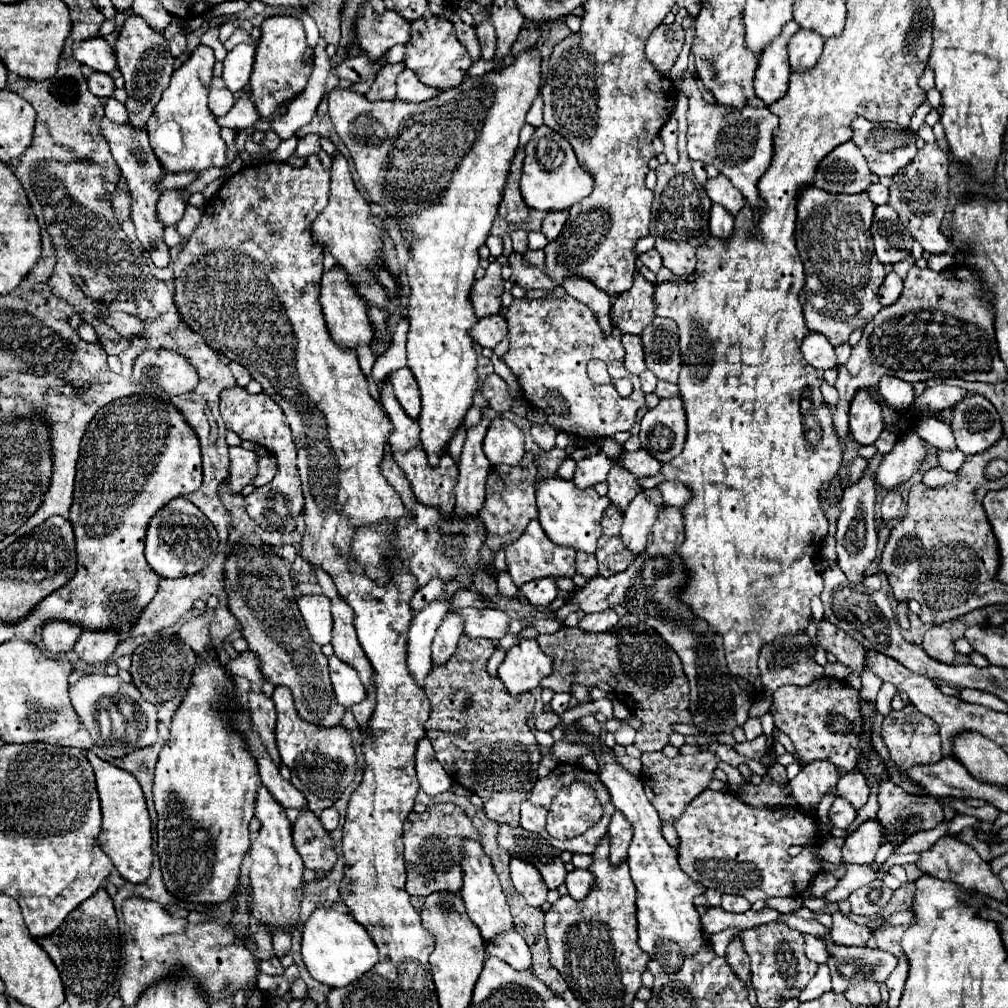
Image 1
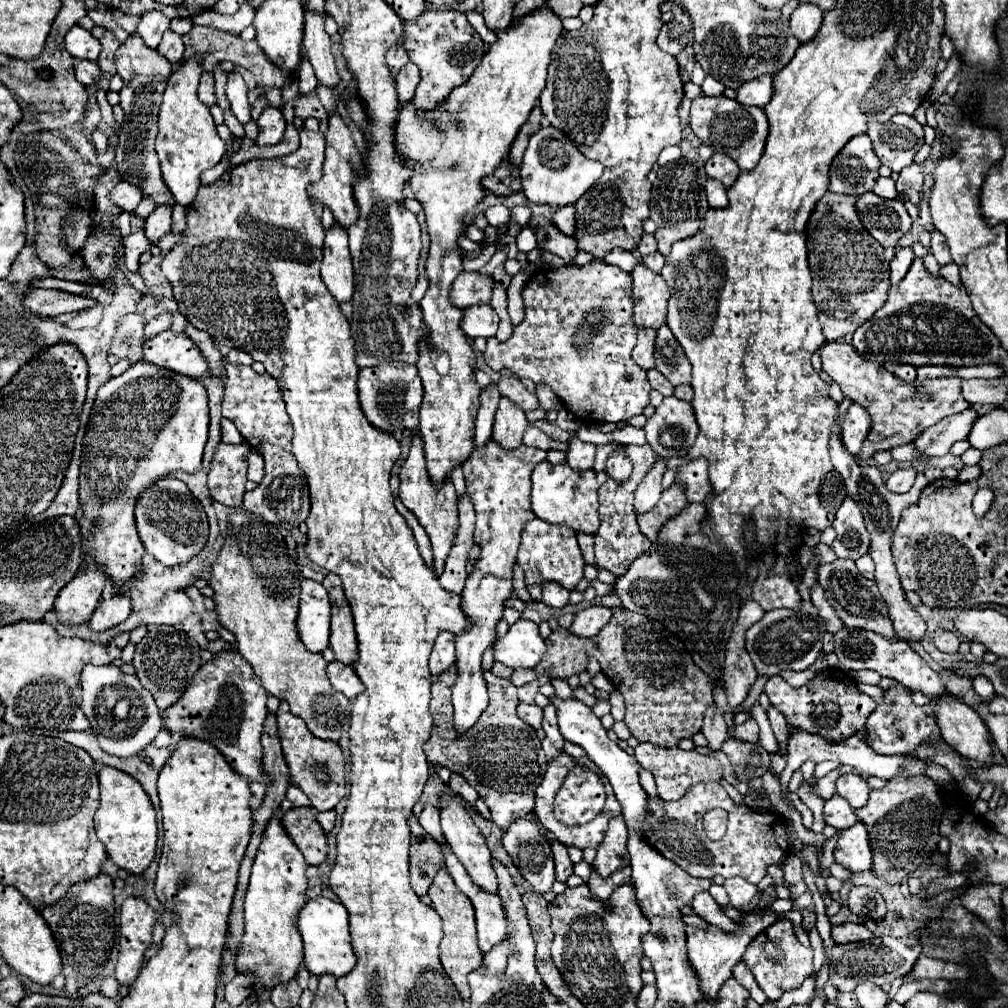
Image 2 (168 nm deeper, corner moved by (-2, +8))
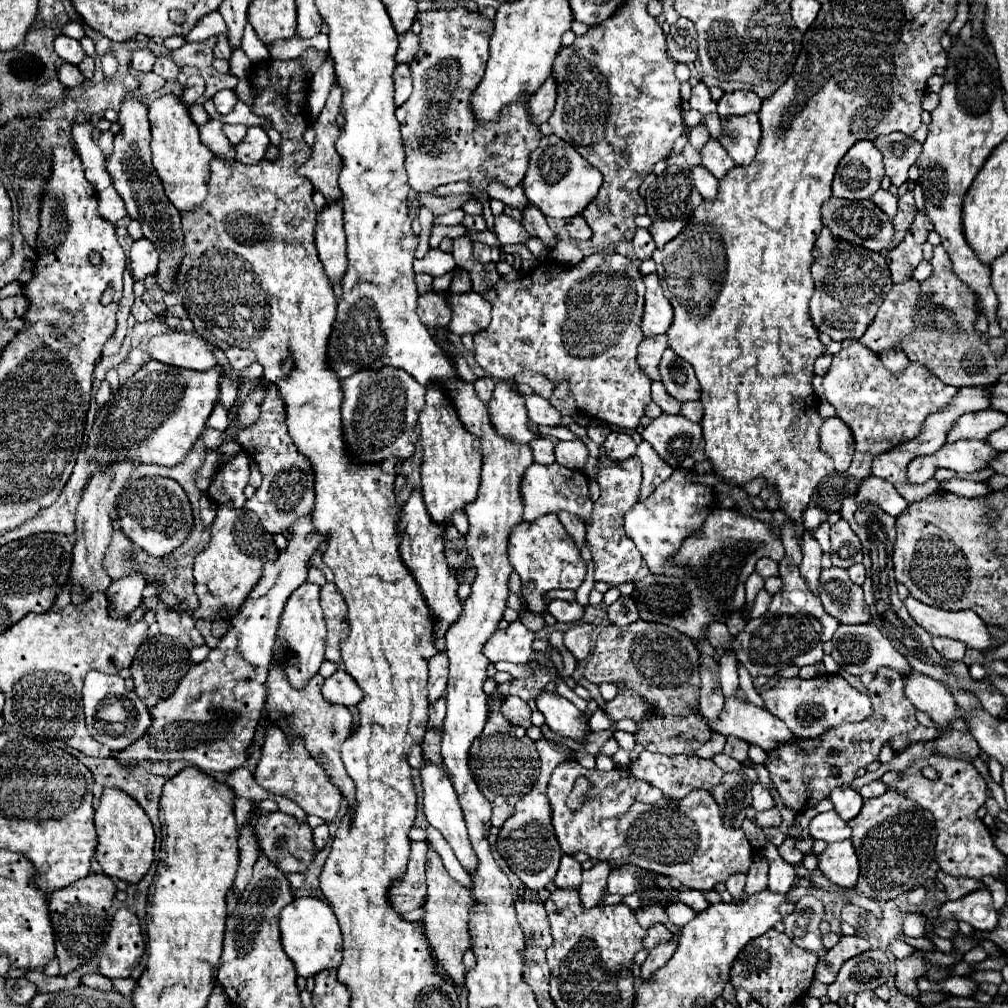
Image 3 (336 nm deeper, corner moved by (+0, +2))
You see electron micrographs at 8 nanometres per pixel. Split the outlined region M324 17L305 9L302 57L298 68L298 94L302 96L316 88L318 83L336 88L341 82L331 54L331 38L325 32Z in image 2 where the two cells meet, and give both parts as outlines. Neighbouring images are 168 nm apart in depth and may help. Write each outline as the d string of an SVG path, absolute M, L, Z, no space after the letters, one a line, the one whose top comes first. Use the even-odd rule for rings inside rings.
M305 9L302 55L309 57L315 77L322 86L339 87L341 78L337 73L331 54L331 38L324 28L324 15Z
M302 55L300 66L298 68L299 95L306 95L318 86L317 77L313 70L313 66L309 61L309 57Z

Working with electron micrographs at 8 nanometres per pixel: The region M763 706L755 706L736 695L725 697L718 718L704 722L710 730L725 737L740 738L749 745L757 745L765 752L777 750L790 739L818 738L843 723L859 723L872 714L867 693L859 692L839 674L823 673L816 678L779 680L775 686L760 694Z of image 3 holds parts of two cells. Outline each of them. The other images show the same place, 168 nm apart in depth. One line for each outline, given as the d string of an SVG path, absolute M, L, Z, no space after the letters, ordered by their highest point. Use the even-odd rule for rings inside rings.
M823 673L816 678L802 680L790 678L779 680L775 686L760 694L763 707L773 717L787 725L796 739L818 738L843 723L859 723L872 714L872 705L867 693L859 692L839 674Z
M736 695L725 697L725 703L718 718L706 720L704 722L709 726L710 730L723 734L725 737L740 738L741 741L747 742L749 745L757 745L765 752L777 750L777 747L782 746L782 743L796 739L793 733L790 733L787 725L779 718L773 717L773 714L768 712L763 706L755 706L748 700L741 700Z

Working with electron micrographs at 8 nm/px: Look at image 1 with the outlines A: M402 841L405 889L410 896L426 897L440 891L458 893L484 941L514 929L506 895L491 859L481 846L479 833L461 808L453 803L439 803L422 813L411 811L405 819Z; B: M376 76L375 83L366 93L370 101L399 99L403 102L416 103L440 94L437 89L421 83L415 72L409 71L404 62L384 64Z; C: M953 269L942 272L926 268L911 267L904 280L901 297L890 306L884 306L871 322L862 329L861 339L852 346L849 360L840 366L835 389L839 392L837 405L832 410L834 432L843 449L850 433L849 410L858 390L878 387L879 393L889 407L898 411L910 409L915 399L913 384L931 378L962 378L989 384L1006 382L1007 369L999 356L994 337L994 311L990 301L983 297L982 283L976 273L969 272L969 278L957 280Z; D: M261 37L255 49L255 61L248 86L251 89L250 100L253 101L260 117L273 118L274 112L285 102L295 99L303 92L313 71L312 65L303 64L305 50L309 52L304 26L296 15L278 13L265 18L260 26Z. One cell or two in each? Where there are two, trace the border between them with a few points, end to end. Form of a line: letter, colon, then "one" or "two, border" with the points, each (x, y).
A: two, border (479, 841), (466, 838), (461, 844), (462, 884), (459, 893)
B: two, border (405, 66), (395, 80), (396, 98)
C: two, border (877, 385), (883, 375), (892, 375), (904, 379), (912, 385)
D: one

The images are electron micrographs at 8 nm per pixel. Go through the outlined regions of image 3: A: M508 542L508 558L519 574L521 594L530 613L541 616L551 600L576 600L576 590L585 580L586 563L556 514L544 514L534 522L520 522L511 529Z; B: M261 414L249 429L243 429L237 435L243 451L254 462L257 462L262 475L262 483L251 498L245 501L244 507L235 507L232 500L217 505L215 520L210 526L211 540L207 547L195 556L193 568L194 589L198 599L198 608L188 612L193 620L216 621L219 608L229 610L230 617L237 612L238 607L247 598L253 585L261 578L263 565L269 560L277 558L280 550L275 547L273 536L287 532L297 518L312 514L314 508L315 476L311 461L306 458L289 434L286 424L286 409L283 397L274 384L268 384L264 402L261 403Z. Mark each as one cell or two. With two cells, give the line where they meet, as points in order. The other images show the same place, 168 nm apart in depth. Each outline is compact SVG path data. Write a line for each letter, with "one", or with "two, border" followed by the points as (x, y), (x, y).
A: two, border (575, 591), (570, 588), (561, 587), (551, 589), (544, 596), (544, 600), (548, 604)
B: two, border (243, 507), (250, 509), (257, 516), (260, 523), (273, 535)

